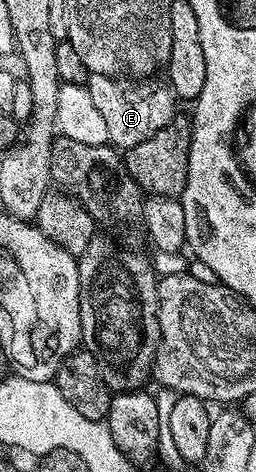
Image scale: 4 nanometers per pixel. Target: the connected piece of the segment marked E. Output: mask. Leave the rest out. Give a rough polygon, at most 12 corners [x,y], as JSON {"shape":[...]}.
{"shape":[[90,74],[86,87],[107,140],[126,151],[177,115],[155,79],[123,85]]}

